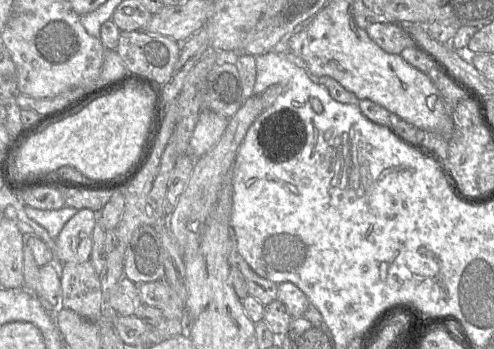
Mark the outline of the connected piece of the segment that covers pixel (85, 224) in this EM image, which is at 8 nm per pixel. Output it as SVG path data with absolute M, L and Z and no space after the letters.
M78 210L55 239L56 260L63 264L89 261L95 222L96 215L92 210Z

